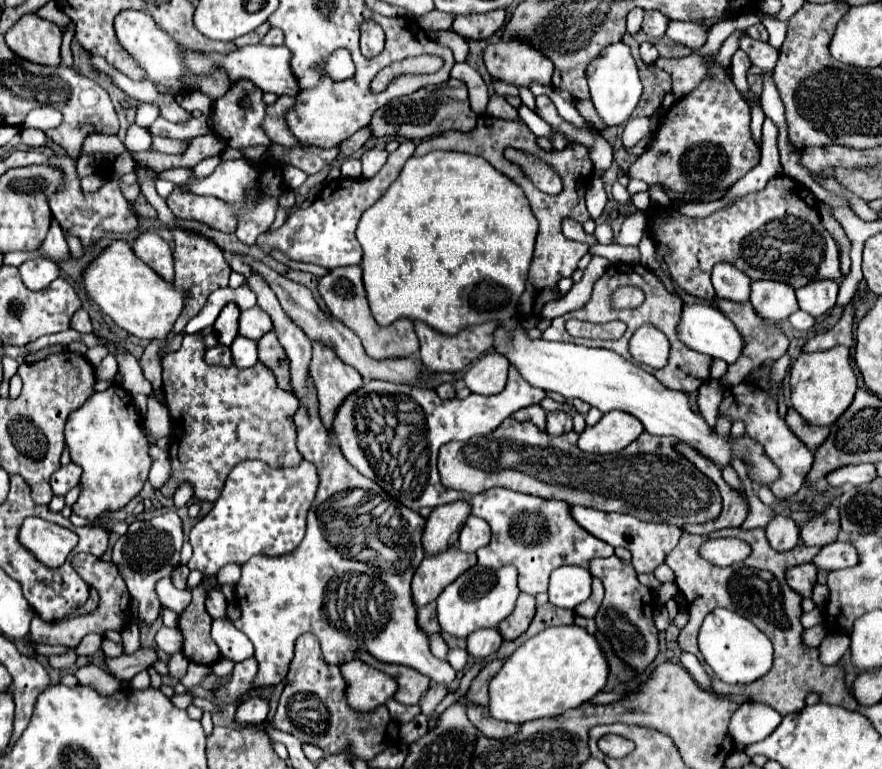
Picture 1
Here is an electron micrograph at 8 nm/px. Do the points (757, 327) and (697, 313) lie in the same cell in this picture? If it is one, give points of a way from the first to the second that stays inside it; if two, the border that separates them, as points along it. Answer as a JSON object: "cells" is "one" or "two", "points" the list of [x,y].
{"cells":"two","points":[[712,303],[726,318],[729,318],[737,326],[742,335],[743,343],[745,343],[745,349],[741,358],[735,364],[729,365]]}

